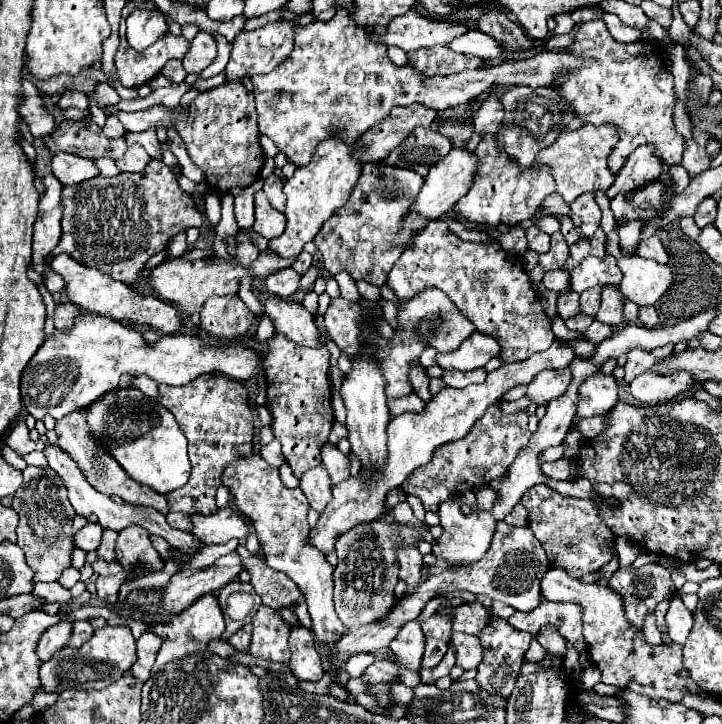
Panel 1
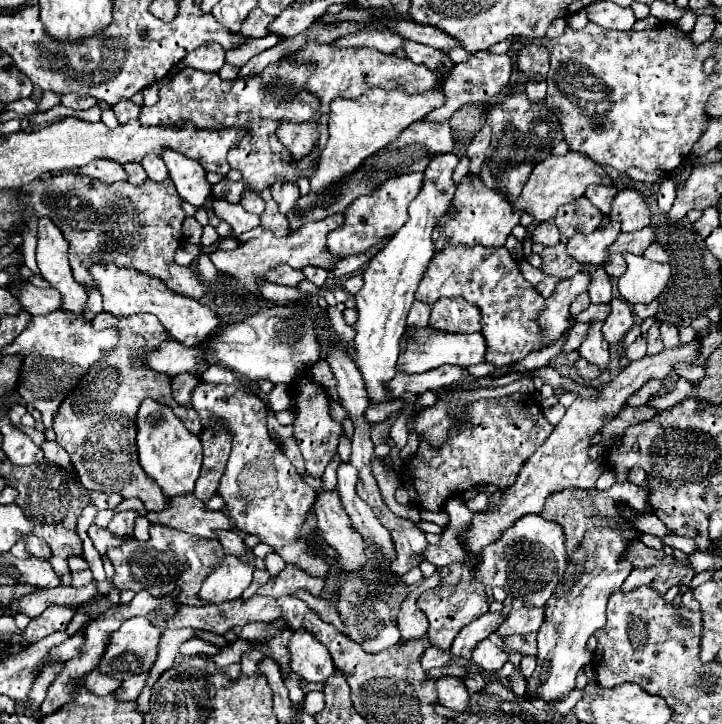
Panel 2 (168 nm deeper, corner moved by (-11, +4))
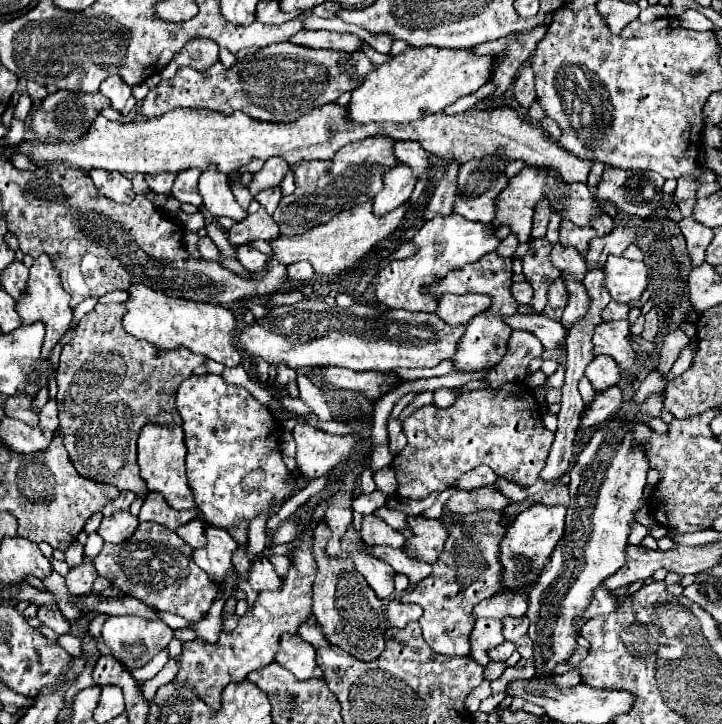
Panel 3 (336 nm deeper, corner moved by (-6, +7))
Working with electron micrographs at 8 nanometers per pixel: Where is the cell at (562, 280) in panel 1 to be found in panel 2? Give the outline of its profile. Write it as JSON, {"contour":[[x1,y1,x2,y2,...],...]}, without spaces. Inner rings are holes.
{"contour":[[546,276,540,284,536,284,536,290,542,294,542,296,550,296,554,290,556,290,556,286,560,284,560,280,556,280,556,276]]}

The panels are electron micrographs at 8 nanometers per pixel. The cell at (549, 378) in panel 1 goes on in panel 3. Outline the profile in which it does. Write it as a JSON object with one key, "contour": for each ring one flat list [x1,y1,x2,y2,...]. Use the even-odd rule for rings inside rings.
{"contour":[[597,355,585,369,585,377,591,381,595,391,605,391,611,385,617,385,621,379,621,369,613,361,613,357]]}

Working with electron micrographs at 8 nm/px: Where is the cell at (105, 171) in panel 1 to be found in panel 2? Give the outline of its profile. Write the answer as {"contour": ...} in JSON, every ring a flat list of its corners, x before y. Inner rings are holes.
{"contour":[[124,164,126,172,128,172,128,182,130,184,142,184,148,176,144,172,144,168,140,164]]}

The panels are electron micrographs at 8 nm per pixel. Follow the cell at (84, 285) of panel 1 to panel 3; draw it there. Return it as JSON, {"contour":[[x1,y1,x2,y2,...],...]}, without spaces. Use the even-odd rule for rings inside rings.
{"contour":[[131,285,129,301,125,303,127,313,123,317,123,327,133,337,145,339,159,349,179,349,187,347,193,353,205,355,227,367,237,367,241,355,237,349,237,323,229,309,221,305,195,303,185,299,171,299,163,291,149,289,145,285]]}

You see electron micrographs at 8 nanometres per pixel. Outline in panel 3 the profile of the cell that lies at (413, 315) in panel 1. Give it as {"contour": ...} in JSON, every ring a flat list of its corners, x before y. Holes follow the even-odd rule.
{"contour":[[443,295,439,299,437,315,449,325,467,325,475,315,489,309,487,295]]}

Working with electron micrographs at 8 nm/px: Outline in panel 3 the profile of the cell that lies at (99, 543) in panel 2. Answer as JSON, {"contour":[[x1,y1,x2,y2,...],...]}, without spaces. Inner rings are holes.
{"contour":[[119,511,119,513,113,513,111,517,103,517,97,533,107,543,123,543,135,533,137,525,139,525,139,519,135,515,131,515,129,511]]}

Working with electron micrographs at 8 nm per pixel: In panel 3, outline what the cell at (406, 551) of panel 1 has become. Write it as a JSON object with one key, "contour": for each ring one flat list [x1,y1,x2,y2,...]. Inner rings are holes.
{"contour":[[375,515,365,517,361,535,363,535,363,543,371,545,371,547,375,547,375,545,403,547,403,543,405,543,405,537,399,531,391,529,383,519,377,519]]}

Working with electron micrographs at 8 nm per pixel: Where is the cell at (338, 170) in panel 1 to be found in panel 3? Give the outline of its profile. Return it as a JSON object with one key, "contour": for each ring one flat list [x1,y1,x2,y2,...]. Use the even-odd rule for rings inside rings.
{"contour":[[407,47,401,55,391,57,391,61,377,65,371,73,367,73,363,85,359,85,351,93,349,103,349,119,355,123,373,123,377,119,401,119,415,121,423,117,425,113,437,113,443,111,447,105,455,103,459,97,465,97,473,91,477,91,481,85,485,85,491,79,491,73,495,73,501,57,505,53,499,53,499,57,487,57,487,55,475,55,473,49,439,49,439,47]]}

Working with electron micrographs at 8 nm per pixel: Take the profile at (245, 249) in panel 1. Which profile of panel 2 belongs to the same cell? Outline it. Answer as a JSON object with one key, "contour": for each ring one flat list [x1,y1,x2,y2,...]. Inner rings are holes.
{"contour":[[214,200,214,214,228,222,236,236,260,226,260,216,248,214,240,204,230,204,226,200]]}

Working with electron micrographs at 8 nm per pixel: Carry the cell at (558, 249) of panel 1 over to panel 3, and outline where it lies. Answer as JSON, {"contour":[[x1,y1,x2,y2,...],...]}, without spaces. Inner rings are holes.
{"contour":[[547,237,531,239,529,241,529,251,525,253,523,261,523,275,533,287,533,299,531,299,531,309,535,309,535,315,541,313,547,305,547,289,549,285,559,277,559,269,553,267,549,261,551,253,551,243]]}

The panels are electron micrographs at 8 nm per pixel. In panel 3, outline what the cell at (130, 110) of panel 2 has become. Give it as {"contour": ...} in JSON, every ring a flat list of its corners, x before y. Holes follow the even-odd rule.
{"contour":[[107,77,107,81,103,81,99,91,105,97,109,97,113,109,123,109,129,95,131,95,131,87,121,77]]}

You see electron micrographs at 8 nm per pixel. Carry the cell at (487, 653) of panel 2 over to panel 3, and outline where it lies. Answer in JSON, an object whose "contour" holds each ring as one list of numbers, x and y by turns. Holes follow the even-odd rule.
{"contour":[[503,641,501,645,489,649,489,657,493,661,507,661,513,651,515,651,515,645,511,645,511,641]]}

